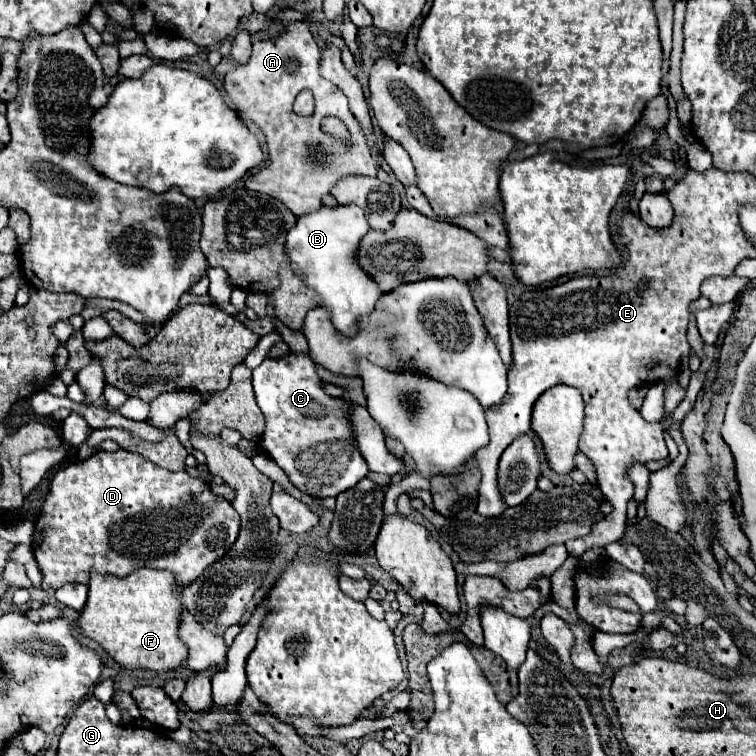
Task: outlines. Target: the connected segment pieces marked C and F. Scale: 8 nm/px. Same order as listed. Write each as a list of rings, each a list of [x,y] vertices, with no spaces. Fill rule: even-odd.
[[[288,353],[282,357],[268,357],[262,361],[260,367],[254,369],[252,375],[254,397],[258,407],[266,419],[266,431],[260,439],[262,449],[278,463],[278,467],[288,475],[288,479],[298,487],[302,493],[314,497],[334,497],[350,487],[354,487],[360,479],[366,477],[370,471],[362,453],[358,453],[358,445],[354,441],[354,429],[350,423],[350,403],[344,399],[330,397],[324,391],[324,381],[318,377],[314,369],[314,361],[308,355]]]
[[[138,569],[124,579],[94,573],[88,585],[88,601],[78,617],[78,629],[94,639],[120,667],[162,673],[182,667],[188,655],[186,645],[178,641],[180,613],[180,593],[168,571]]]

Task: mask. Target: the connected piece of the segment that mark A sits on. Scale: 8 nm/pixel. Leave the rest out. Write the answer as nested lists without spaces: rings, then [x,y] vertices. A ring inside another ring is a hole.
[[[304,21],[288,23],[276,39],[256,41],[250,61],[226,75],[224,89],[242,113],[242,121],[260,127],[268,145],[268,163],[246,179],[248,189],[266,193],[282,201],[292,213],[304,215],[322,205],[322,195],[330,193],[338,179],[348,175],[376,177],[376,165],[370,157],[364,131],[350,113],[346,95],[334,83],[320,77],[320,49]],[[302,89],[310,89],[316,99],[316,111],[310,117],[300,117],[292,111],[292,103]],[[328,115],[346,123],[352,135],[350,145],[322,133],[320,121]]]

